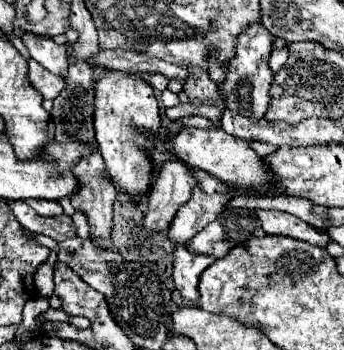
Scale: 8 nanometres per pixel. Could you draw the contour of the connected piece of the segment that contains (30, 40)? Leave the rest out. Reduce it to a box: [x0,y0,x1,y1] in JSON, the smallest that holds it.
[23,32,67,74]

